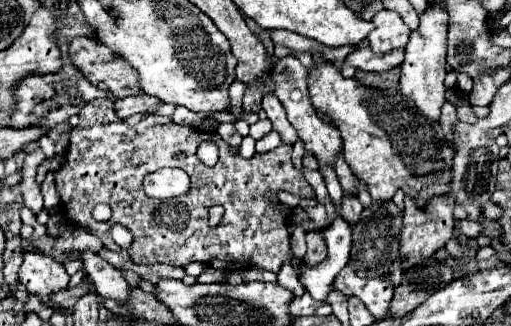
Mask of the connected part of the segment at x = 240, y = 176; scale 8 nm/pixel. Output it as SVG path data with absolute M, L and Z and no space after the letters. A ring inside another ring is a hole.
M97 98L87 102L81 112L79 112L79 126L71 130L71 142L65 154L65 164L61 166L59 172L55 172L55 184L61 194L61 202L65 210L69 212L69 218L101 238L105 248L109 250L119 250L119 246L111 240L109 236L109 226L103 222L95 222L91 218L91 210L97 204L109 204L113 210L113 216L109 224L119 222L127 226L133 234L133 244L129 246L129 256L135 264L155 264L155 262L165 262L171 266L181 266L185 268L189 262L205 262L213 268L219 270L241 270L247 266L259 266L263 270L279 272L283 262L289 258L291 248L289 248L289 224L287 218L291 214L291 208L287 204L277 206L271 204L271 198L277 196L279 190L285 190L295 196L307 196L315 198L313 188L305 182L301 170L297 170L291 162L291 144L279 144L275 150L265 152L265 154L255 154L253 158L243 158L241 154L235 154L231 146L217 134L217 132L199 132L193 126L179 126L175 124L169 116L159 116L159 114L147 114L141 118L139 124L129 126L125 120L121 120L115 114L115 100L109 98ZM203 140L213 140L219 146L219 162L213 167L209 167L199 162L195 156L197 146ZM177 150L185 150L187 158L183 162L177 162L171 158ZM163 166L177 166L185 170L191 178L191 188L185 196L171 198L171 200L155 200L147 198L143 194L143 176L149 172L155 172L157 168ZM211 202L221 204L225 208L223 220L217 226L209 224L209 206Z

